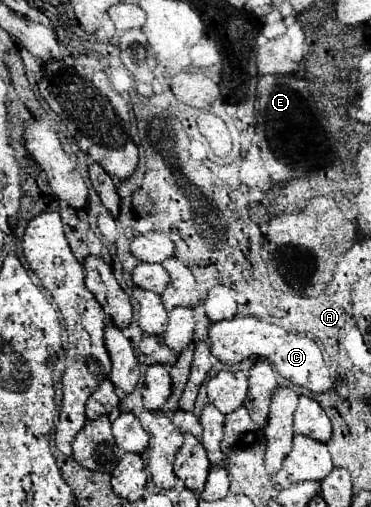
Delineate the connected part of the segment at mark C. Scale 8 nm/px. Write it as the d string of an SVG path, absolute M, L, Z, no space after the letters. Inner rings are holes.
M236 315L228 321L210 323L208 339L210 339L210 351L220 363L234 365L234 363L246 359L250 353L256 353L260 357L270 359L274 363L276 371L294 385L302 385L302 387L306 387L310 391L316 391L316 393L328 391L332 387L330 369L326 367L318 345L308 335L288 333L274 323L268 323L266 319L258 319L258 317L252 317L252 315L248 315L248 317Z

